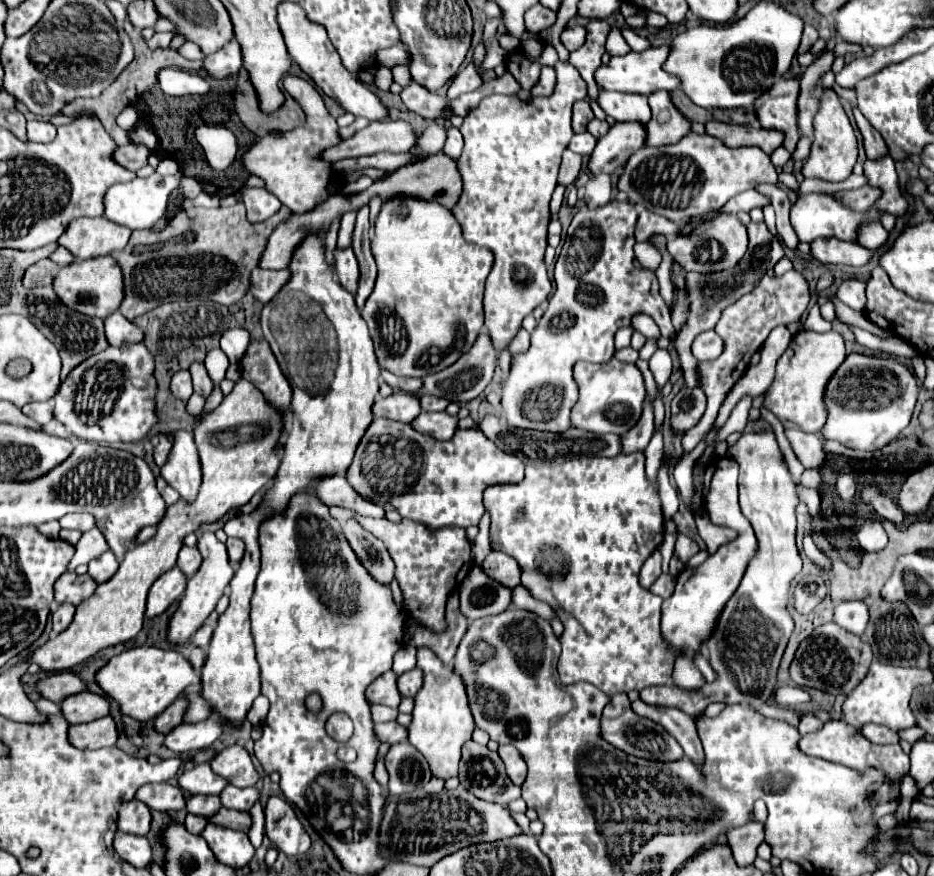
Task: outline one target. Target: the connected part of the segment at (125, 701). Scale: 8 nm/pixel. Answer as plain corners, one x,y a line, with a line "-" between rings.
139,646
113,656
101,670
95,672
95,680
101,690
117,702
123,716
131,716
139,722
155,718
169,702
189,686
199,686
199,678
193,672
191,662
177,650
163,650
153,646

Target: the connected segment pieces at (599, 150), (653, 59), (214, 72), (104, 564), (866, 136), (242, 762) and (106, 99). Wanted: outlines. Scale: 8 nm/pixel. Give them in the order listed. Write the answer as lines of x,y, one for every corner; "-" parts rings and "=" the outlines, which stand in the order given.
615,122
597,142
587,168
591,174
611,174
617,166
625,166
629,156
643,144
645,126
639,122
=
659,46
659,48
647,48
643,52
629,52
625,56
613,56
609,64
603,64
595,70
595,82
599,90
617,90
617,92
627,92
627,94
653,94
653,90
675,90
679,86
677,78
671,74
665,74
661,70
665,58
669,54
669,46
=
231,40
221,50
203,58
203,70
217,80
237,74
239,68
241,68
241,50
235,40
=
107,550
97,560
91,560
89,562
89,576
93,580
97,580
99,584
101,582
107,582
117,572
117,566
119,566
119,562
117,562
115,554
111,550
=
853,108
853,112
855,112
857,126
861,130
861,136
863,136
863,146
865,146
867,158
869,160
879,160
879,158
889,156
889,148
887,148
885,140
881,138
881,134
877,134
877,130
865,120
865,116
857,108
=
229,746
223,748
217,756
213,756
213,760
209,762
211,770
225,778
229,784
237,786
237,788
245,788
245,786
253,786
259,782
259,774
253,768
251,756
245,748
241,746
=
131,30
129,32
131,36
131,42
133,42
133,48
135,48
135,58
133,62
125,68
125,74
121,74
121,78
117,78
117,82
113,82
113,86
109,86
109,90
105,90
99,98
91,100
91,108
97,112
99,120
105,122
105,120
115,120
115,116
129,104
133,102
135,98
139,98
143,92
147,92
155,82
157,82
157,72
163,70
163,68
169,68
169,66
177,66
181,70
199,70
201,64
199,62
191,62
191,60
183,60
177,50
171,50
171,48
161,48
161,50
149,50
149,46
145,44
145,40
141,38
141,34
137,30

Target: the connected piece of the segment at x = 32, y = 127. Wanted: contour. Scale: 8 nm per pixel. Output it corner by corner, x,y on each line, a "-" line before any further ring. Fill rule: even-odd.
43,120
27,122
27,138
31,142
51,142
55,138
55,126

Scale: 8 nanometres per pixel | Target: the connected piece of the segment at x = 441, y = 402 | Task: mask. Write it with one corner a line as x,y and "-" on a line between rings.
425,394
423,398
419,396
419,402
421,402
421,410
425,410
425,412
435,412
435,410
445,410
445,406
447,406
447,400
445,400
445,398
429,396
429,394

